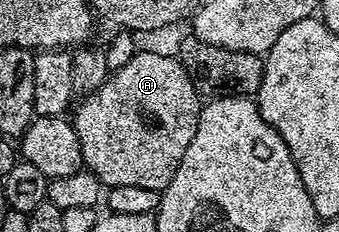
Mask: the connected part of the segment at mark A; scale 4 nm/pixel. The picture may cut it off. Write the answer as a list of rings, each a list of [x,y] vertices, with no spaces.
[[[144,50],[137,51],[126,66],[115,69],[100,88],[80,101],[80,109],[79,104],[75,109],[74,123],[87,171],[93,172],[101,185],[108,188],[146,186],[155,192],[163,190],[170,178],[174,178],[182,162],[182,154],[186,154],[186,146],[190,146],[190,138],[194,138],[196,133],[202,107],[201,93],[175,55],[163,56],[160,52]]]

